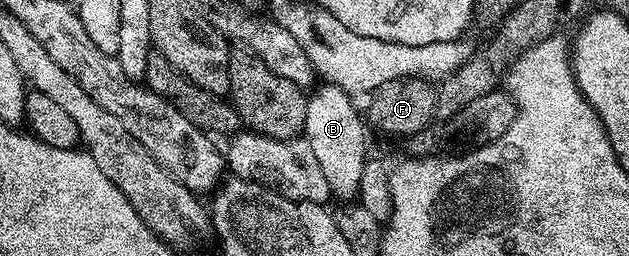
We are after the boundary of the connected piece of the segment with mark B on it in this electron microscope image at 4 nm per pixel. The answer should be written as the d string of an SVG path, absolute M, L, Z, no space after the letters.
M331 82L323 85L319 85L307 99L304 138L324 171L331 193L355 197L359 193L363 168L368 159L366 124L364 120L362 122L359 107L348 92Z

